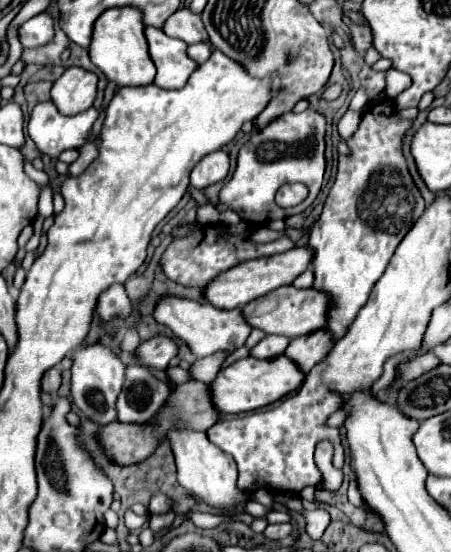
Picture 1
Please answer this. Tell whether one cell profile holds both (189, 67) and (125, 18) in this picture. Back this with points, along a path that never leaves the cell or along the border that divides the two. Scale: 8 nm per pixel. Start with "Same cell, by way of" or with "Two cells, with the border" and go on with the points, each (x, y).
Two cells, with the border (145, 27), (145, 36), (149, 42), (148, 51), (150, 52), (150, 57), (152, 58), (154, 65), (156, 66), (156, 74), (153, 84)

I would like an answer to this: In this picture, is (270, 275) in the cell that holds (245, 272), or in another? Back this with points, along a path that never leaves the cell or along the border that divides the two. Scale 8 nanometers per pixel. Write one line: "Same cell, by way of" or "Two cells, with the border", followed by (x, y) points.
Same cell, by way of (258, 271)

